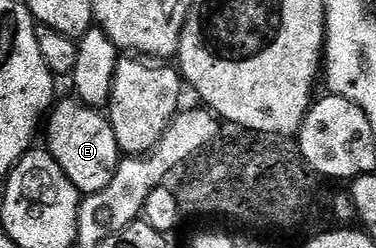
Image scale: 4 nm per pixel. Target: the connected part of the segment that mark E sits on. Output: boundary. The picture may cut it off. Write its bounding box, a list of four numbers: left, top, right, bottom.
[44,98,120,194]

